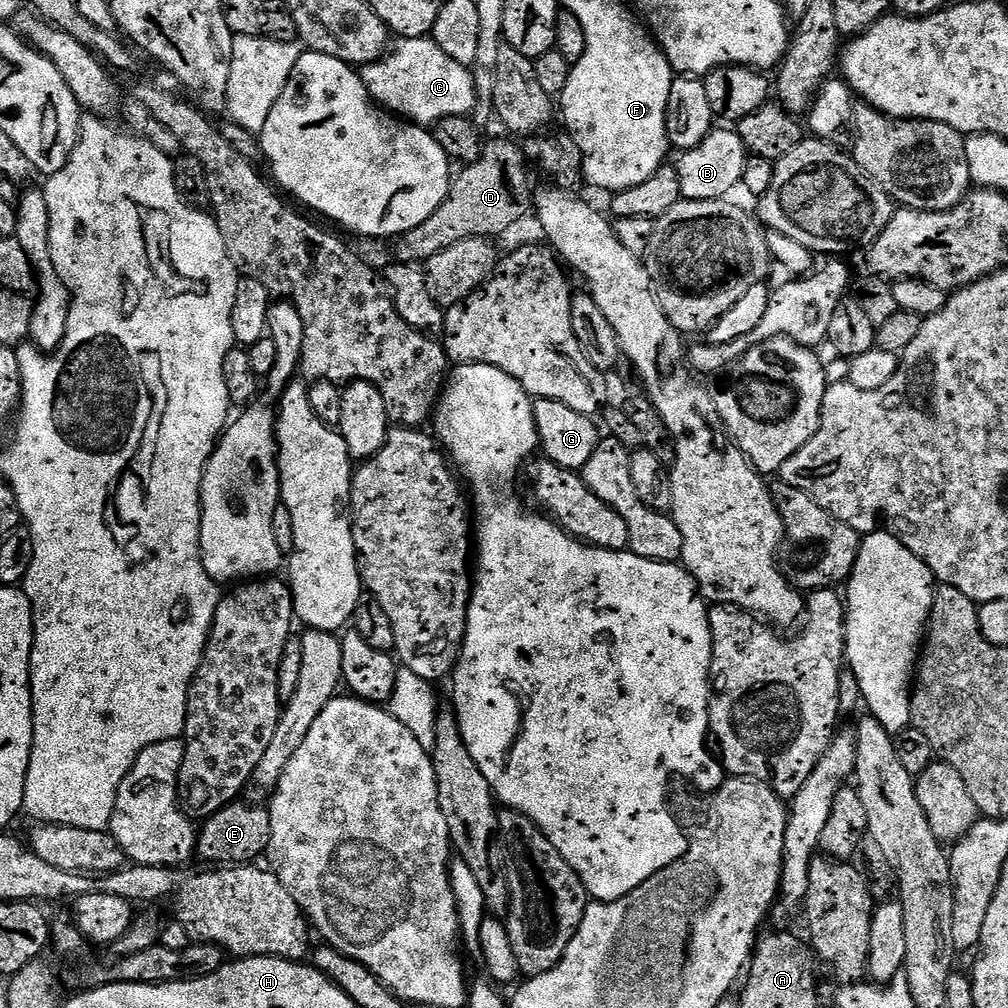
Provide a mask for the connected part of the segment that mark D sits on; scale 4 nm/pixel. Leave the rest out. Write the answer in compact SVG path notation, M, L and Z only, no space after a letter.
M488 140L478 162L463 165L453 175L446 198L422 226L410 230L395 243L395 259L402 264L423 265L434 254L477 238L497 238L508 232L534 208L534 183L528 177L528 160L517 141Z

